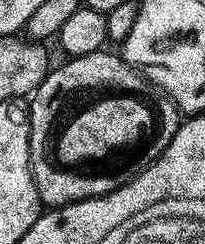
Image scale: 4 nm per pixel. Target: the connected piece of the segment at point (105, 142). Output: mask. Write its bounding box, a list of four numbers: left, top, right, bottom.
[28,51,179,207]

